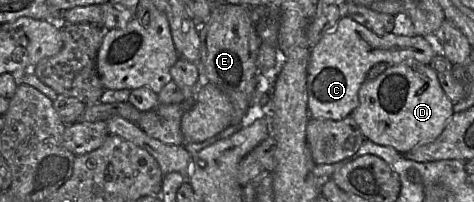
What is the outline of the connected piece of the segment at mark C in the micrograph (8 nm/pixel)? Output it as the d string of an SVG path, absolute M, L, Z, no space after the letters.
M341 17L335 27L325 33L310 51L306 81L309 117L339 121L349 116L358 106L358 91L366 80L368 71L377 63L384 62L392 66L405 61L417 61L424 65L429 65L437 54L437 48L433 47L433 44L430 44L423 36L415 35L409 37L395 33L378 36L351 18Z

